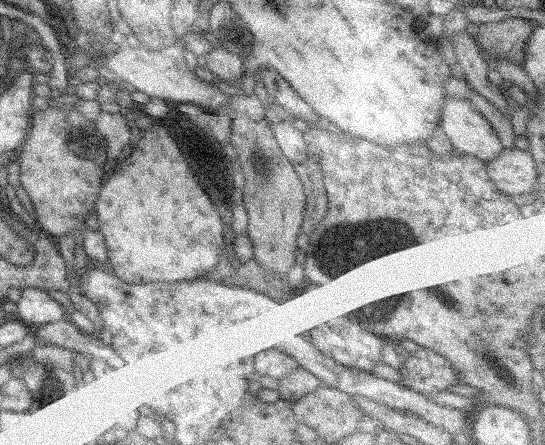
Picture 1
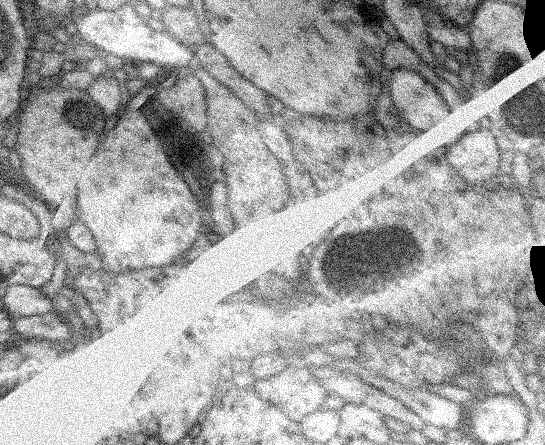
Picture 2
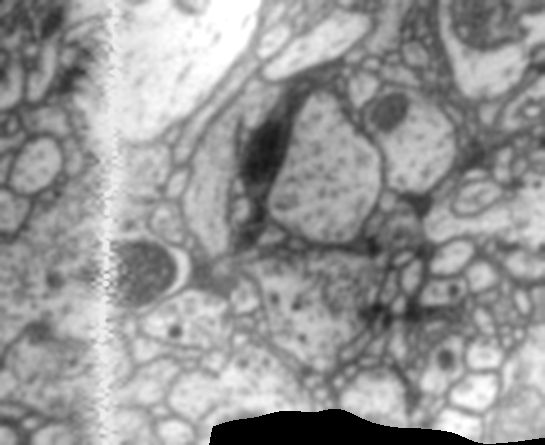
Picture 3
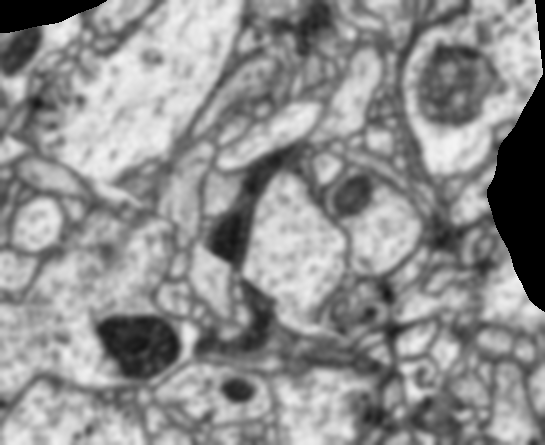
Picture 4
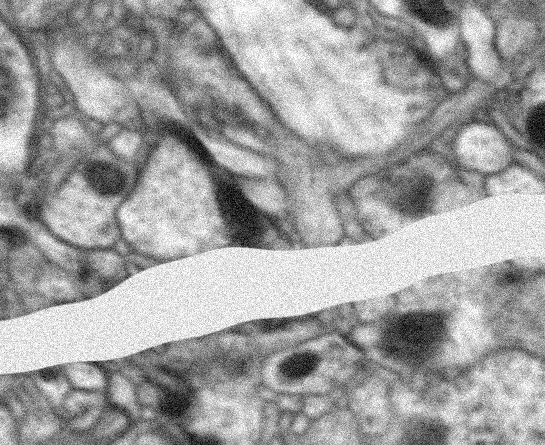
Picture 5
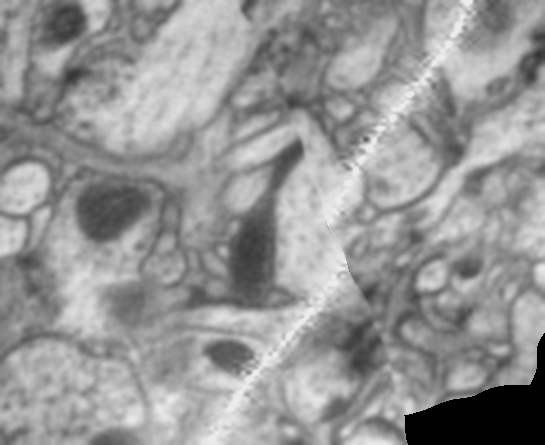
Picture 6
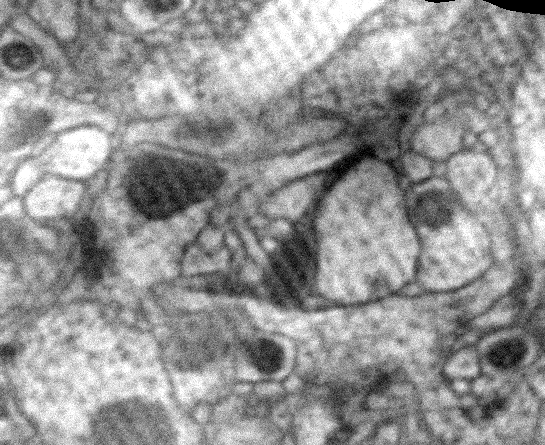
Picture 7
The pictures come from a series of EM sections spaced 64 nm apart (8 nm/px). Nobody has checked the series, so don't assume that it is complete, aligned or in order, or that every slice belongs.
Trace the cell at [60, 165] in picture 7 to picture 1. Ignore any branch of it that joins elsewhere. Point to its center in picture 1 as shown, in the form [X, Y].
[466, 132]

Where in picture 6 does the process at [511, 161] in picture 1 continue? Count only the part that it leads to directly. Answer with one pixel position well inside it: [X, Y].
[5, 236]

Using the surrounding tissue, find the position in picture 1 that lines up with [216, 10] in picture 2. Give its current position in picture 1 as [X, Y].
[261, 57]

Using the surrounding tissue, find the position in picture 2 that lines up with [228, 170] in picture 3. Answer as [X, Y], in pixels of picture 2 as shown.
[223, 139]

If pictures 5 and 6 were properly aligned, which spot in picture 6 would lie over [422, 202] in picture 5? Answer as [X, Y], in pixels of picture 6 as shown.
[95, 225]

